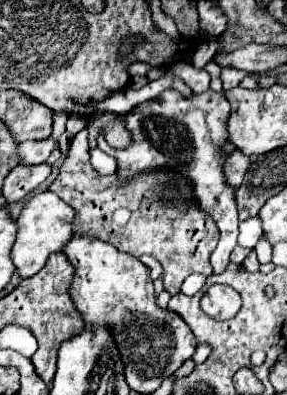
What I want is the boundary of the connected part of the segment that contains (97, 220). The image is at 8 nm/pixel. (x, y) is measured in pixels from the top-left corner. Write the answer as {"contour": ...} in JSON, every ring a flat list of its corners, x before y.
{"contour":[[81,130,73,138,61,172,49,190,75,208,73,234,101,238,133,256,151,254,157,258,163,266,163,288,171,296,179,294,179,288,189,274,199,272,209,276,213,272,209,256,217,246,219,230,213,218,199,208,191,182,177,172,157,168,139,174,133,180,119,180,117,174,101,176,89,164,87,130]]}

